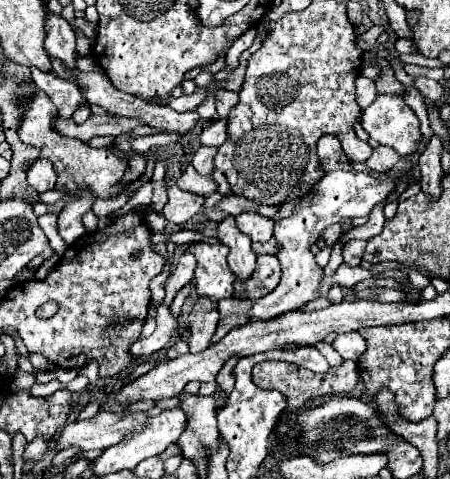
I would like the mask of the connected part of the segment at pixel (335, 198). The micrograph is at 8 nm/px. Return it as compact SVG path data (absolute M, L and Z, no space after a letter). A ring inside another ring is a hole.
M401 159L399 165L395 165L395 169L391 169L381 179L373 179L373 177L369 177L369 173L355 173L355 171L331 171L331 173L327 173L315 185L315 199L305 201L291 217L275 223L275 239L279 243L277 259L281 263L281 281L271 293L255 299L253 307L249 309L249 321L277 319L289 311L301 309L311 299L319 297L319 287L321 287L325 273L315 263L315 257L311 253L311 245L317 241L319 233L325 227L345 219L345 217L367 217L369 211L373 209L373 205L383 201L389 195L389 191L395 189L399 177L403 173L409 173L413 167L415 167L415 163Z

